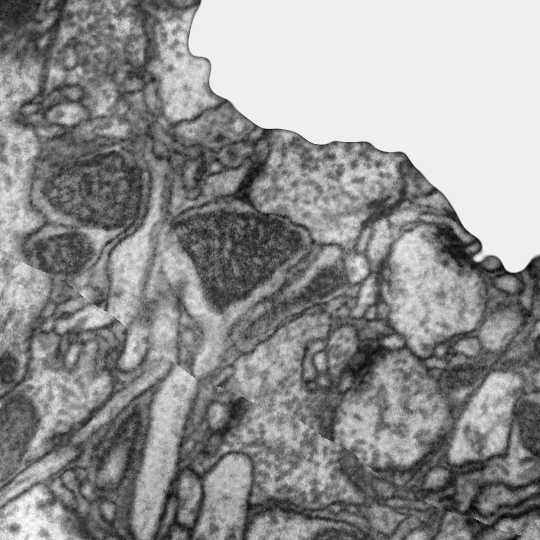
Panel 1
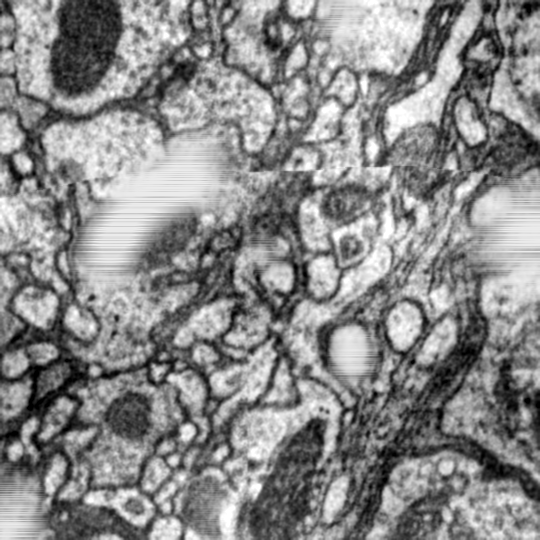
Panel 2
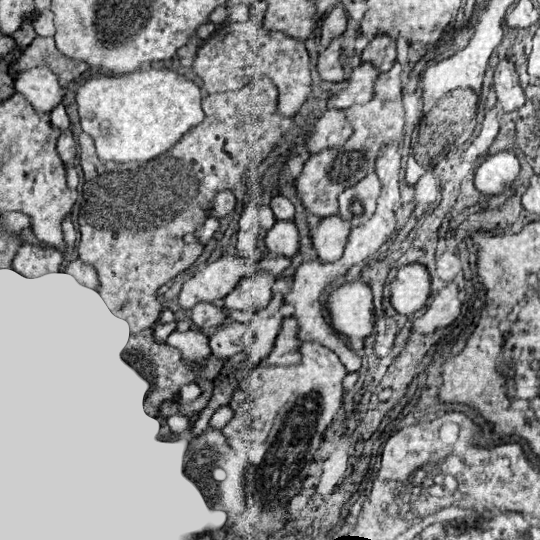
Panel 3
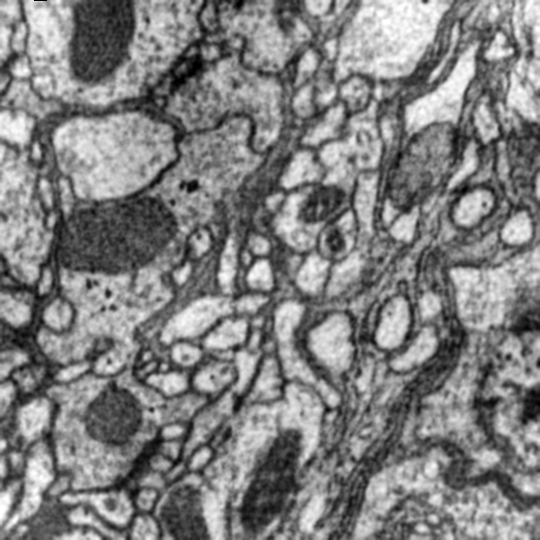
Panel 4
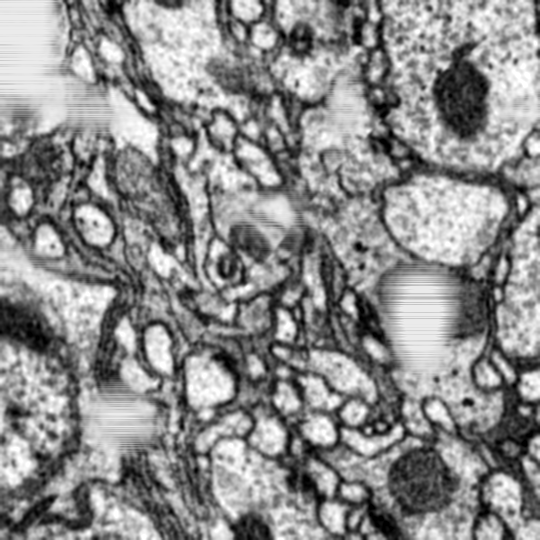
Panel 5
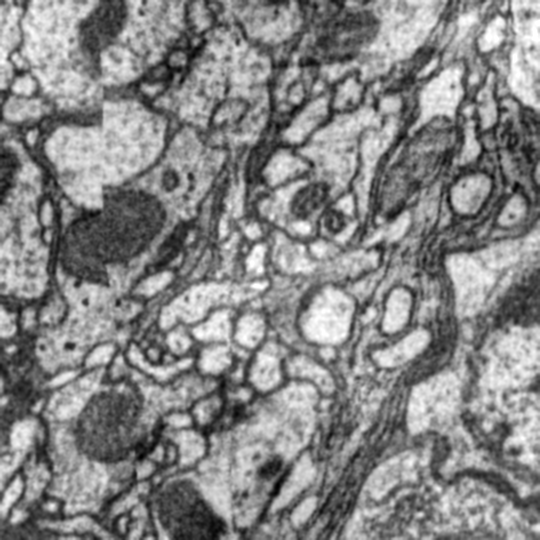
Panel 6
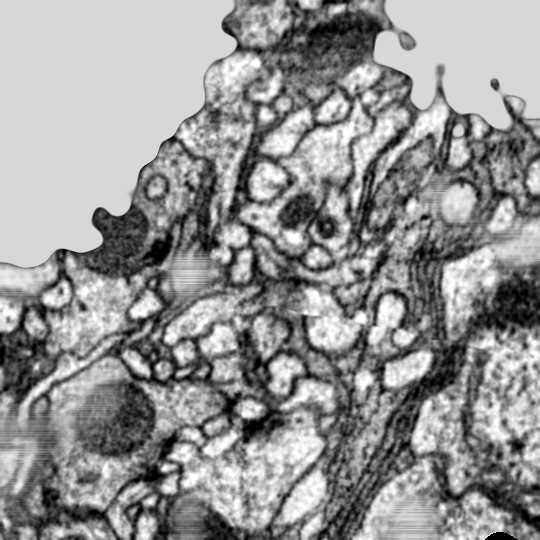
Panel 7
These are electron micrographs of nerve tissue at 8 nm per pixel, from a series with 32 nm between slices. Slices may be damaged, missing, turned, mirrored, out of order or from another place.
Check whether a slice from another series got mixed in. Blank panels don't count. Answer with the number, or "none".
1

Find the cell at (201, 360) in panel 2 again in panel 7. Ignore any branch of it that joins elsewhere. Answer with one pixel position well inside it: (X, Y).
(185, 355)

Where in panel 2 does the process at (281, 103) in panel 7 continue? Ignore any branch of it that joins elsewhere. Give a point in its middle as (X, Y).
(295, 102)

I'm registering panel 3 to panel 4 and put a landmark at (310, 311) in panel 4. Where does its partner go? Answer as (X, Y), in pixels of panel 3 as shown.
(330, 274)

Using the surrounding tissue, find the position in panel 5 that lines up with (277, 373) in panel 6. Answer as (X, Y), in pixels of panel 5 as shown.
(255, 436)

